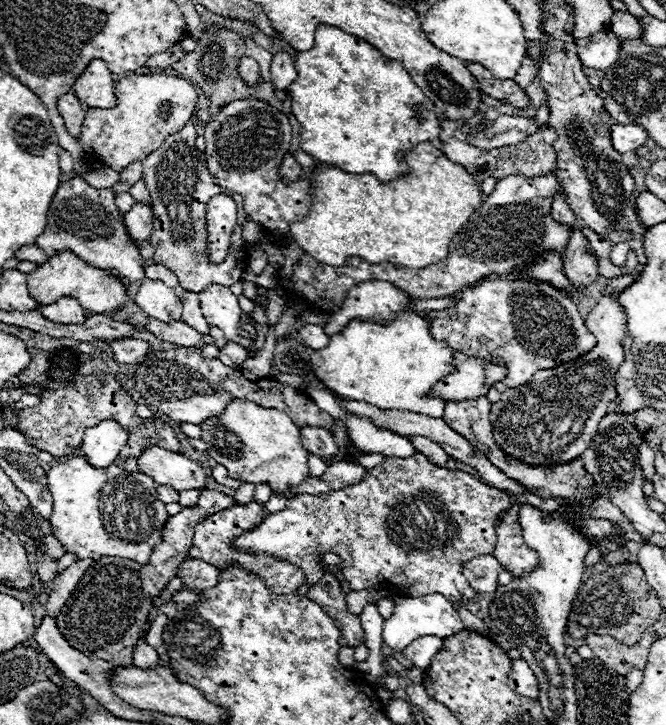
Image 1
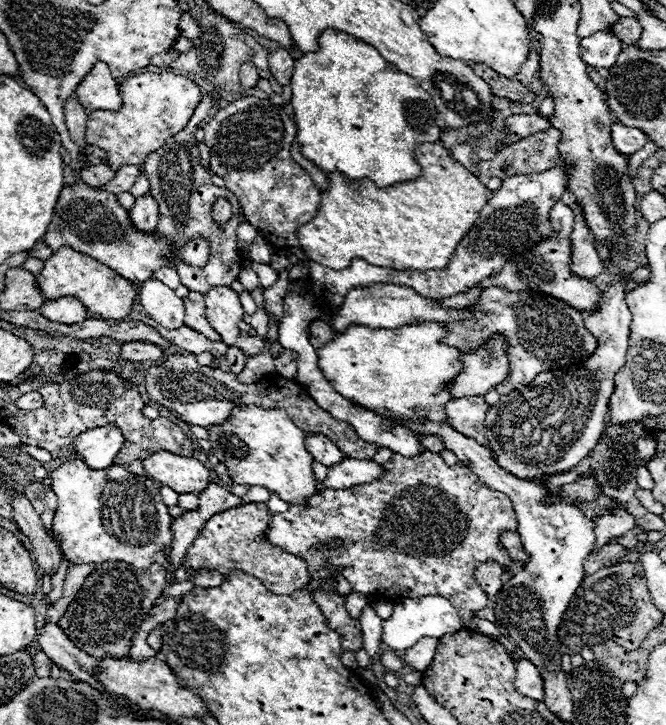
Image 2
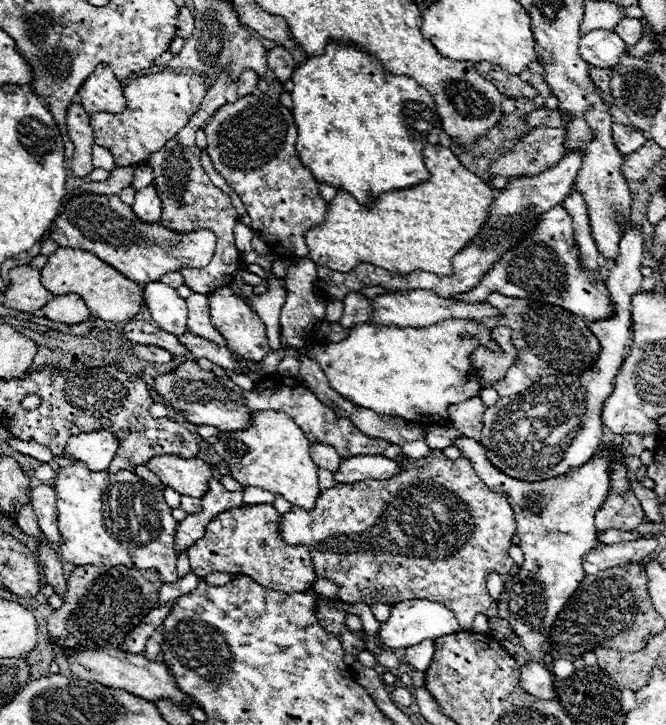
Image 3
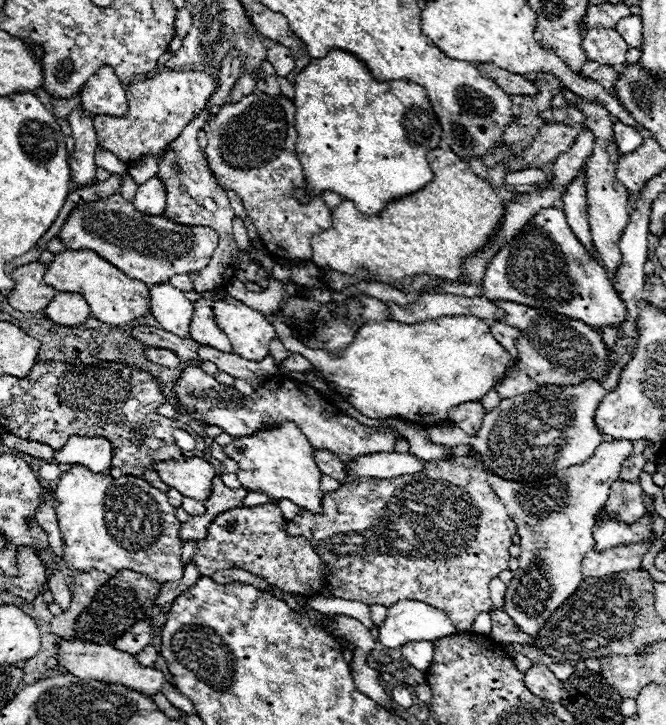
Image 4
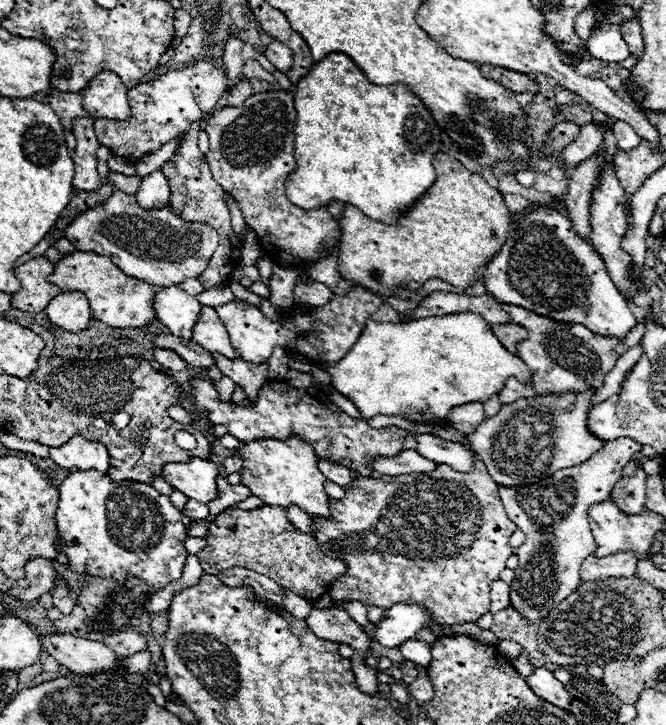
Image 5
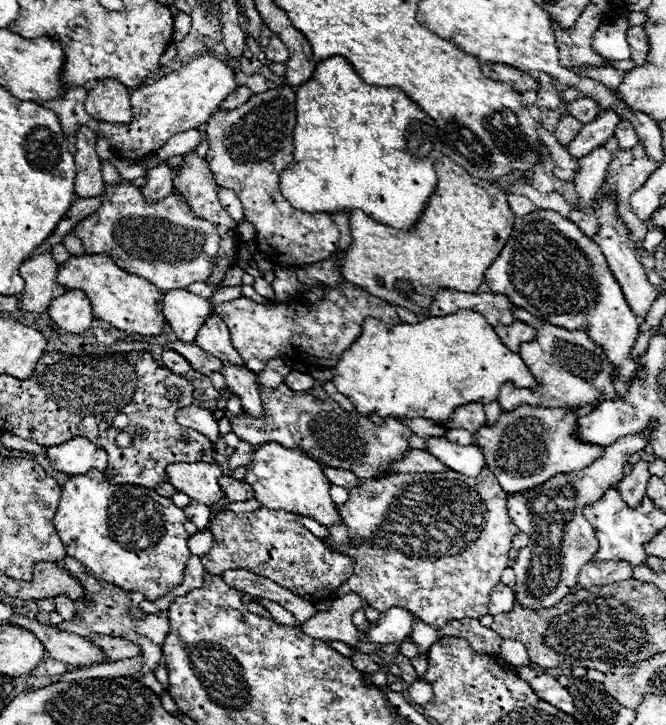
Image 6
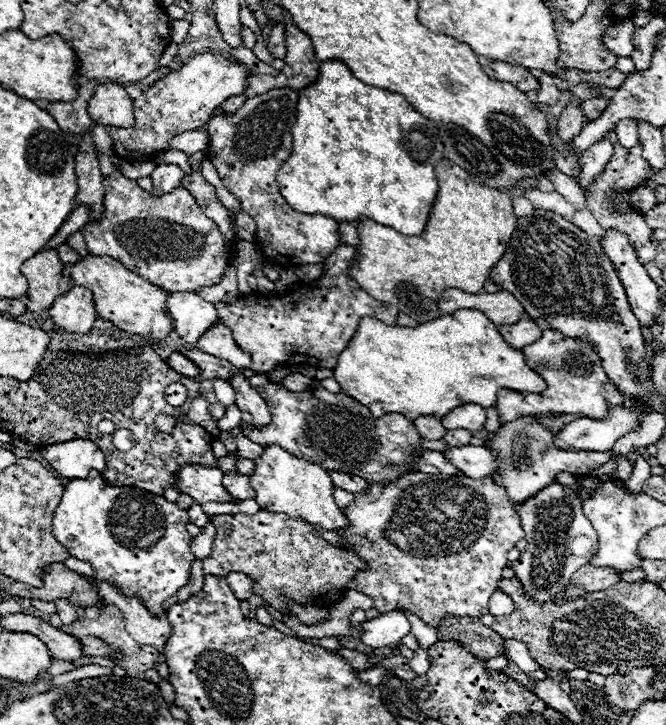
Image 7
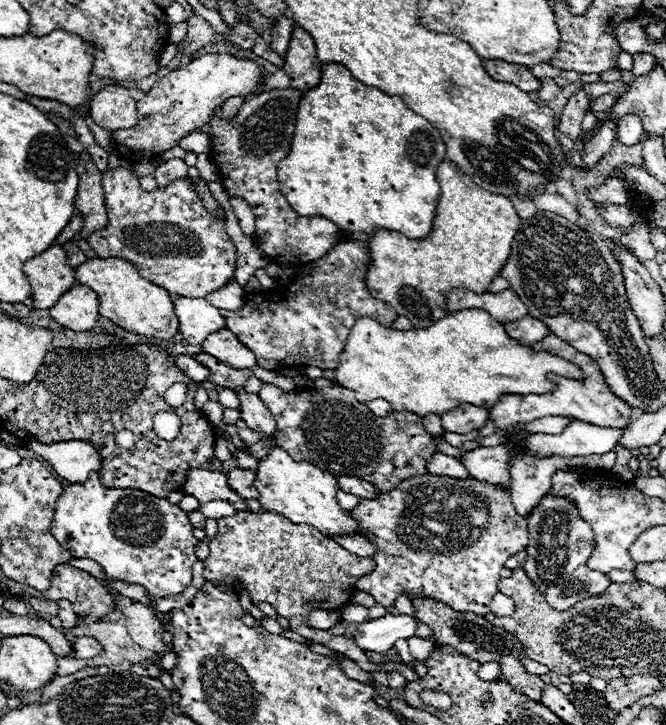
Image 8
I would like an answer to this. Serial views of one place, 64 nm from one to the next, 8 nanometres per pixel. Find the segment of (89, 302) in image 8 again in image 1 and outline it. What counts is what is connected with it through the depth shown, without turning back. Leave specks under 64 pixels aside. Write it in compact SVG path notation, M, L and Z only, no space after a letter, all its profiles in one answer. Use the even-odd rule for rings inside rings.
M60 298L54 304L40 306L40 312L56 324L80 324L86 320L86 310L74 298Z

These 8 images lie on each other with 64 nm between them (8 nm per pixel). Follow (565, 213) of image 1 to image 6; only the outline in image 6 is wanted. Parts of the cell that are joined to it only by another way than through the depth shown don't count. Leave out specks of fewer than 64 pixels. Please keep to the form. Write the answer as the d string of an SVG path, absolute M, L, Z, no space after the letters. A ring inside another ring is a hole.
M534 210L526 216L518 216L514 220L514 232L506 246L502 248L502 254L492 262L492 266L486 270L486 284L494 294L504 294L516 304L518 308L528 310L532 316L542 316L540 320L546 320L550 324L556 324L560 328L568 330L584 330L594 340L594 344L600 344L604 348L606 358L616 368L614 380L632 382L642 366L642 358L630 358L630 348L636 344L636 338L640 336L640 322L632 308L628 306L620 284L612 276L608 262L604 254L600 252L598 244L582 234L582 230L572 224L568 218L562 218L558 212L552 210Z

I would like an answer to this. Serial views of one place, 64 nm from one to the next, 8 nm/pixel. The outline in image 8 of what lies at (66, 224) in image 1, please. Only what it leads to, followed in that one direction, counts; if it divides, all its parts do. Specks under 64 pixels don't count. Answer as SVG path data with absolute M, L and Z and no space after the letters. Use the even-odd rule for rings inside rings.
M128 164L118 166L102 174L102 190L106 198L106 212L108 212L108 228L94 232L88 238L90 248L96 252L98 258L124 258L130 260L140 274L166 288L170 296L188 296L188 298L206 298L208 292L226 286L236 274L236 246L232 238L226 234L226 218L216 218L210 214L194 184L188 178L174 180L166 188L156 188L152 192L142 190L138 176L132 174Z

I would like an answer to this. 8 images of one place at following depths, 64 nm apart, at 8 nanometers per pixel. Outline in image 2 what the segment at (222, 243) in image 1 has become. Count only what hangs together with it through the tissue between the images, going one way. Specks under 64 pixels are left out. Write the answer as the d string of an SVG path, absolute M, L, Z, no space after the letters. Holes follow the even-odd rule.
M228 200L214 202L214 220L220 222L220 224L230 220L230 204L228 204Z

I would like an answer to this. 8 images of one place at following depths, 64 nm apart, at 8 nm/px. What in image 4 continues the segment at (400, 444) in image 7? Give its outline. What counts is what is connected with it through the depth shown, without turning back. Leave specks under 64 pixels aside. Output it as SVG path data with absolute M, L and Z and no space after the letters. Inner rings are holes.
M190 366L182 372L182 378L174 386L174 392L178 402L188 410L192 418L212 426L220 426L226 434L234 438L250 436L262 428L270 428L282 422L294 422L314 448L330 450L342 462L352 462L358 456L368 456L374 452L394 452L394 444L400 440L400 434L396 430L384 432L362 426L358 420L340 412L312 386L300 382L296 384L282 374L278 374L278 378L268 378L266 384L262 384L262 388L254 392L254 398L244 398L234 388L226 388L200 368Z

